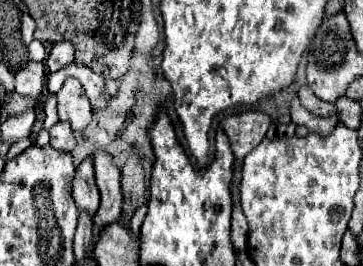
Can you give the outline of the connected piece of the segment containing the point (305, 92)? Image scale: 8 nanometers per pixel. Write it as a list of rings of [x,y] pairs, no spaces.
[[[303,86],[303,88],[299,90],[299,100],[301,100],[301,106],[307,108],[307,110],[309,110],[311,114],[315,114],[315,116],[329,116],[329,114],[335,114],[335,104],[319,100],[319,98],[311,92],[309,86]]]

